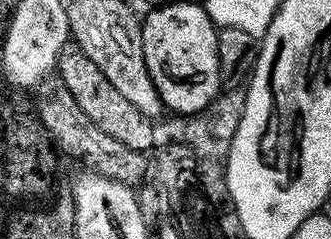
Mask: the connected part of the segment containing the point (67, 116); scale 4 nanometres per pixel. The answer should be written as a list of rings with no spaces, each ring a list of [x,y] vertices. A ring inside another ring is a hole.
[[[57,75],[45,79],[43,89],[45,91],[35,96],[33,106],[38,119],[49,132],[53,144],[71,151],[73,158],[85,162],[89,171],[95,175],[109,177],[110,180],[125,184],[132,189],[146,180],[149,157],[144,152],[134,150],[111,134],[105,133],[95,122],[90,121],[76,98],[69,93],[68,87]]]

